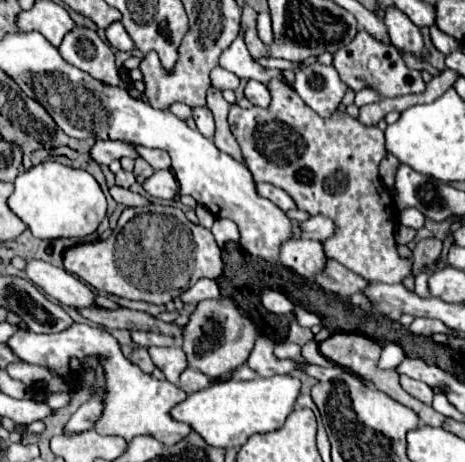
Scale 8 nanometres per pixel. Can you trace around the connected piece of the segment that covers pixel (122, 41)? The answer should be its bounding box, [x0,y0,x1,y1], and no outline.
[105,22,135,52]

